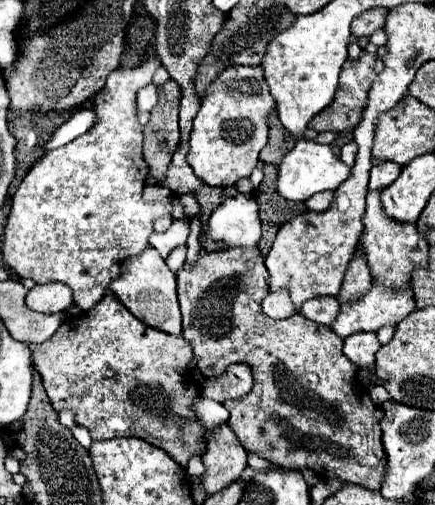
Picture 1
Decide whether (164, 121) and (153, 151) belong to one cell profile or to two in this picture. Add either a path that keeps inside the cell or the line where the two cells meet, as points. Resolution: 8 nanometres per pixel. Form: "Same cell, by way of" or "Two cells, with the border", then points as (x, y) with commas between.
Same cell, by way of (148, 132)

